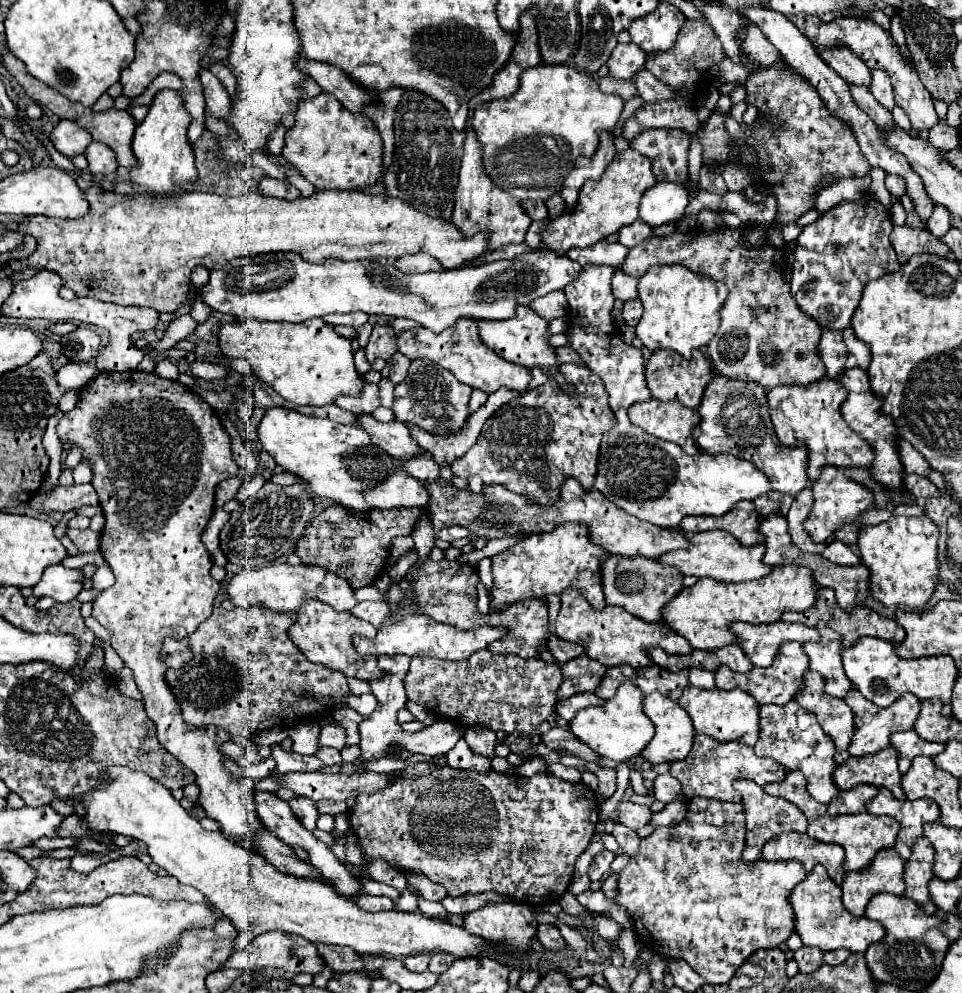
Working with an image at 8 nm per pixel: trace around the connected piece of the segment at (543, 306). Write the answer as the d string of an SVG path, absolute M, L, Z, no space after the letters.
M556 290L552 294L536 298L530 306L546 320L554 320L554 318L560 318L560 316L568 314L568 300L564 298L562 290Z

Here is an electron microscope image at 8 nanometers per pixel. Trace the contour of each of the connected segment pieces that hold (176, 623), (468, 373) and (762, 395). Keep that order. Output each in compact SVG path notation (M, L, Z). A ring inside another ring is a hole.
M102 372L88 386L80 390L80 400L72 412L66 412L58 422L58 436L62 444L78 444L84 454L96 456L92 484L98 492L104 510L106 526L102 530L100 552L112 568L116 582L112 588L102 590L92 600L92 616L110 630L110 646L118 652L124 664L134 672L138 690L142 692L148 718L156 724L158 742L174 754L184 766L196 774L200 786L198 804L206 816L220 824L220 832L242 842L250 834L264 830L254 806L254 782L244 770L228 756L220 754L218 744L230 740L226 730L198 728L192 730L182 720L176 698L164 682L166 666L160 662L158 652L164 636L182 638L198 628L210 614L220 584L210 576L212 560L204 548L200 534L214 512L216 486L232 476L238 476L238 462L232 454L232 438L224 430L218 414L202 402L190 388L180 382L164 380L146 372Z
M460 320L454 328L448 328L440 334L436 334L428 328L410 328L398 336L396 344L398 344L398 350L404 356L408 356L410 360L414 360L418 356L430 358L436 364L440 364L442 368L450 370L460 382L464 382L472 388L480 388L486 394L492 394L502 386L516 390L516 392L526 392L528 384L532 380L532 374L528 368L512 364L512 362L500 358L492 348L484 346L484 342L478 334L476 320Z
M716 374L708 384L708 390L704 390L704 402L700 402L698 414L700 422L692 430L692 440L696 442L700 452L726 452L752 462L758 470L762 470L768 476L772 490L782 494L794 496L810 484L806 472L808 450L804 450L804 444L784 446L778 442L770 420L766 388L756 386L756 382L722 378L722 374Z

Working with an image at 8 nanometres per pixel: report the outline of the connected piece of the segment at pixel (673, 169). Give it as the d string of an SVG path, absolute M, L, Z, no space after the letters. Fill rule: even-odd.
M644 130L630 146L652 160L658 182L688 182L688 162L684 156L690 150L690 136L682 130Z

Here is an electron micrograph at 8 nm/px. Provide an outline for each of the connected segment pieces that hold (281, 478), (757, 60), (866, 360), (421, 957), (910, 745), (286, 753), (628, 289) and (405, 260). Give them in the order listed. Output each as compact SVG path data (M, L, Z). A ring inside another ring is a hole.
M289 472L274 474L270 479L271 482L281 486L290 486L295 483L298 483L300 480L301 478L298 478L298 476Z
M746 24L746 28L742 30L742 50L748 54L748 62L750 64L764 64L770 66L772 62L776 62L780 58L778 50L764 38L764 34L760 32L760 28L756 28L754 24Z
M852 328L844 330L842 336L844 336L844 344L846 344L846 348L848 348L846 368L860 366L860 368L866 370L868 364L870 364L870 350L868 350L868 346L864 346L864 342L860 342L860 340L854 336Z
M416 954L416 956L406 956L404 958L404 966L412 972L424 972L428 968L428 960L430 954Z
M908 730L908 732L896 732L892 734L892 746L900 752L900 760L898 760L898 770L902 774L906 774L910 770L910 764L916 756L928 756L934 758L936 754L940 754L940 750L944 750L944 744L936 744L936 742L928 742L924 738L920 738L916 734L916 730Z
M280 744L270 746L272 758L276 760L276 772L288 774L288 772L316 772L324 764L316 756L304 756L294 750L284 750Z
M616 270L614 278L612 278L612 292L618 300L626 302L626 300L636 300L638 298L638 290L636 290L638 280L632 276L626 276L622 270Z
M412 254L412 256L400 256L394 260L394 266L406 274L414 272L440 272L442 266L436 262L436 258L428 254Z

